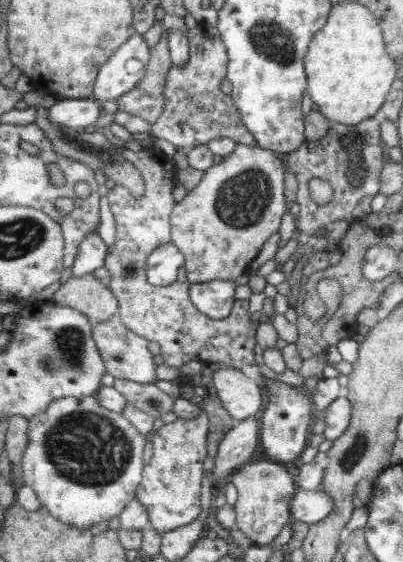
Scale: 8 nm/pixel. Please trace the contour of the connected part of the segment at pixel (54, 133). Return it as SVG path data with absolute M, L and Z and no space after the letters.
M45 107L36 108L35 124L44 132L44 136L51 140L52 148L60 155L73 158L82 164L89 166L93 171L102 170L106 174L109 184L122 185L129 190L134 198L141 198L145 193L145 181L140 171L125 158L124 152L127 149L125 144L116 146L109 138L104 137L101 130L88 134L82 130L72 129L66 126L60 126L52 123L48 117L48 109Z

